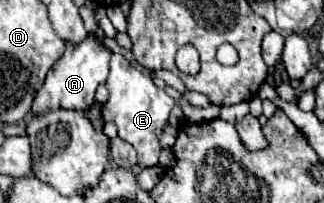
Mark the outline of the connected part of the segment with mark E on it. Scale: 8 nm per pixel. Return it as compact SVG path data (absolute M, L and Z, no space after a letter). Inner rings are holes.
M121 53L111 55L107 89L109 89L109 101L103 105L103 119L113 121L119 129L119 137L135 147L139 167L157 165L161 153L159 137L167 127L167 119L175 101L163 89L159 89L149 75L137 71Z

